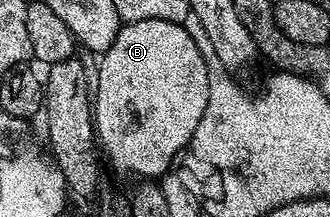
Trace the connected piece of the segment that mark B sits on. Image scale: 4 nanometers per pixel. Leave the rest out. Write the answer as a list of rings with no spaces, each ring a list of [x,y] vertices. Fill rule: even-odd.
[[[147,19],[146,21],[134,21],[124,23],[121,26],[118,37],[114,37],[114,45],[99,56],[100,68],[94,71],[94,122],[96,124],[96,138],[101,152],[112,162],[112,167],[116,171],[121,171],[124,175],[141,175],[139,178],[144,181],[156,181],[168,174],[170,168],[177,162],[178,156],[187,148],[194,137],[194,129],[198,129],[198,121],[202,121],[202,113],[206,113],[206,101],[208,100],[208,85],[210,74],[208,75],[208,63],[204,60],[204,55],[200,52],[200,47],[196,44],[194,36],[188,32],[189,28],[183,23],[174,21],[162,21],[161,19]]]

